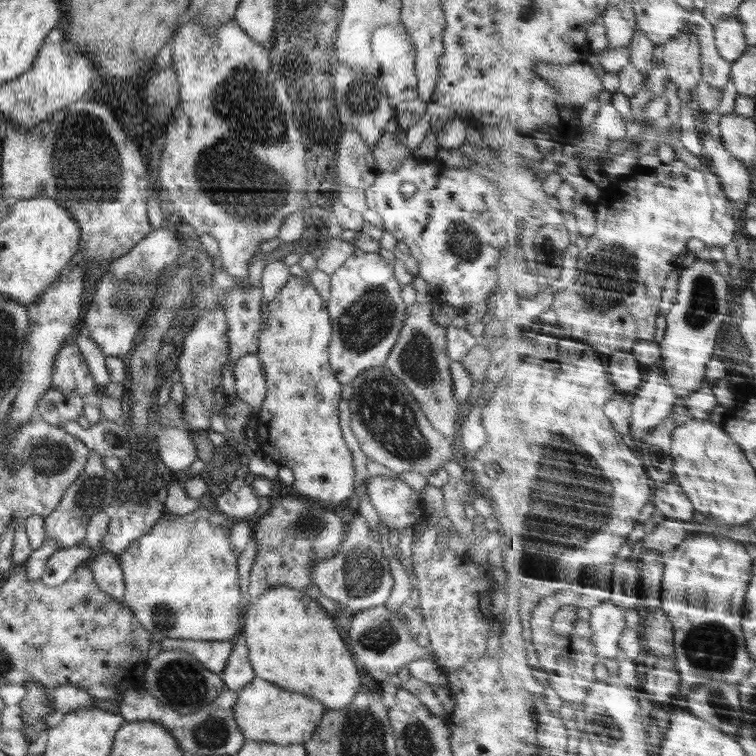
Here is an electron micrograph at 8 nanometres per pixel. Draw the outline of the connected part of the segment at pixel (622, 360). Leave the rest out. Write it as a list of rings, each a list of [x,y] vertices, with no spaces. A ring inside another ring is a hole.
[[[618,351],[612,355],[610,372],[614,372],[614,382],[624,390],[636,390],[643,386],[644,372],[633,351]]]

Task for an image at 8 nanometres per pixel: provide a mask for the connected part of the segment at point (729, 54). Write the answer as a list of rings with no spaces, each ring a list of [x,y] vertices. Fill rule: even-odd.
[[[738,14],[726,17],[716,25],[718,50],[726,60],[735,63],[748,51],[748,37]]]

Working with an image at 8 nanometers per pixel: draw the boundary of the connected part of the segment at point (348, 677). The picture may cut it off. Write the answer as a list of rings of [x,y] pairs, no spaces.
[[[286,586],[266,590],[245,608],[241,626],[248,649],[249,661],[256,677],[270,681],[288,691],[314,697],[327,709],[340,710],[348,706],[360,690],[360,674],[349,648],[338,633],[337,621],[308,594]]]

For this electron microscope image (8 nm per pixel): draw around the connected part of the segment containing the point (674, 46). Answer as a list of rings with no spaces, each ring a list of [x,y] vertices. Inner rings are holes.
[[[682,31],[665,46],[662,61],[666,64],[672,81],[678,85],[682,101],[692,103],[695,97],[694,90],[698,88],[704,74],[702,41],[696,33]]]

